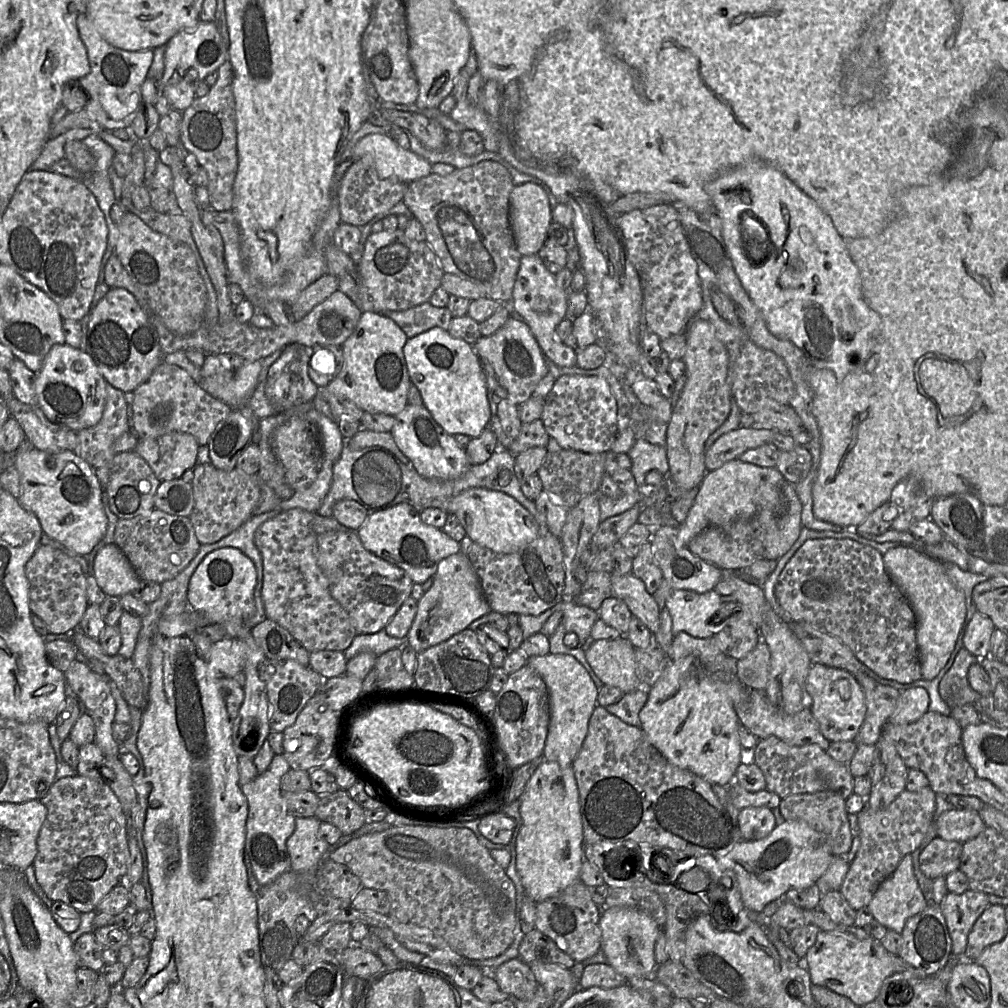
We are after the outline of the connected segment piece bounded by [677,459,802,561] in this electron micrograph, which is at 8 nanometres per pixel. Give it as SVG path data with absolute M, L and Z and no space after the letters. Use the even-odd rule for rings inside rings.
M734 459L716 470L706 472L687 518L677 527L677 540L680 546L688 547L690 541L706 528L727 527L738 519L754 519L768 531L764 559L776 561L790 550L800 536L801 512L802 505L794 485L789 483L776 468L764 468Z

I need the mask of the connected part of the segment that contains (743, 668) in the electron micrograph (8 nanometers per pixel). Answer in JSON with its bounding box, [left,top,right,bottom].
[737,640,771,692]

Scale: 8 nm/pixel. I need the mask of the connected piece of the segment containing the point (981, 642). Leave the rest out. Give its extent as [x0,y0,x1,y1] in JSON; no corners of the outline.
[963,611,995,658]

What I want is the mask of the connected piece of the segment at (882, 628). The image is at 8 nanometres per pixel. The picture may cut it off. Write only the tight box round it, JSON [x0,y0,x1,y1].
[775,539,922,684]

